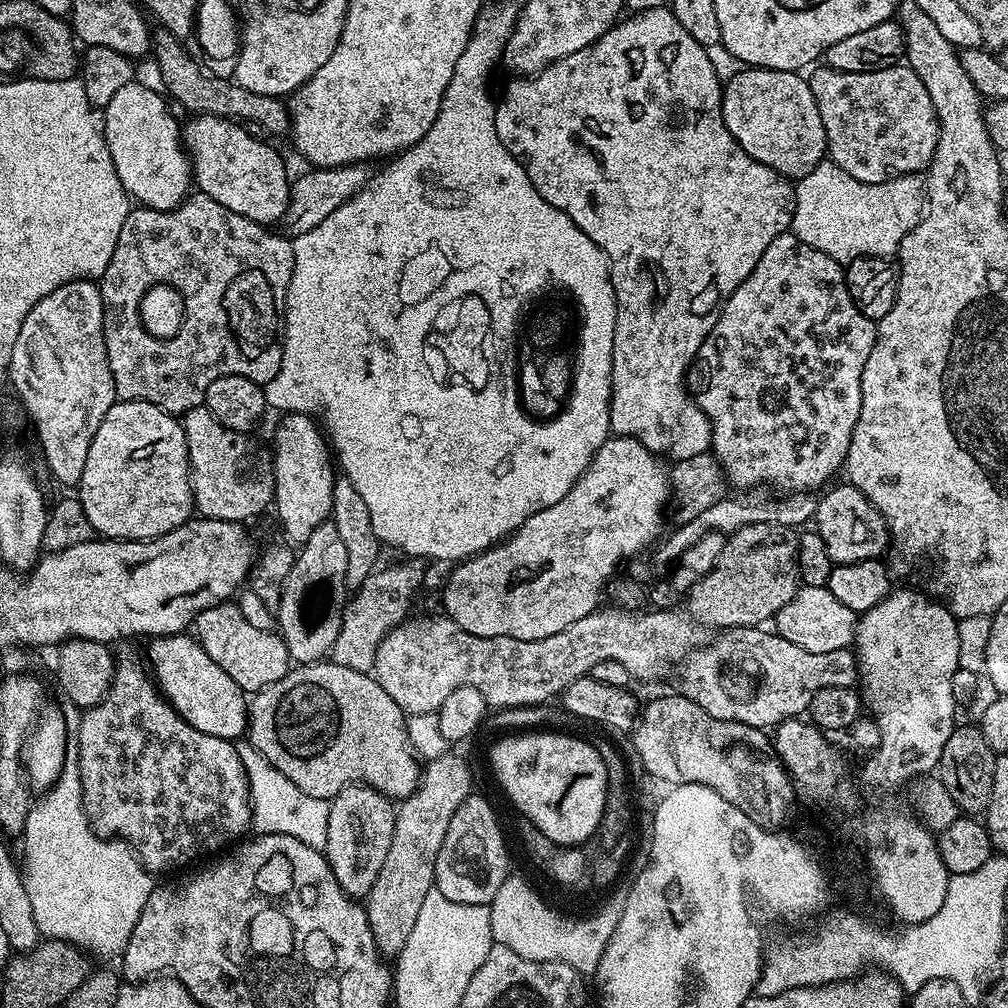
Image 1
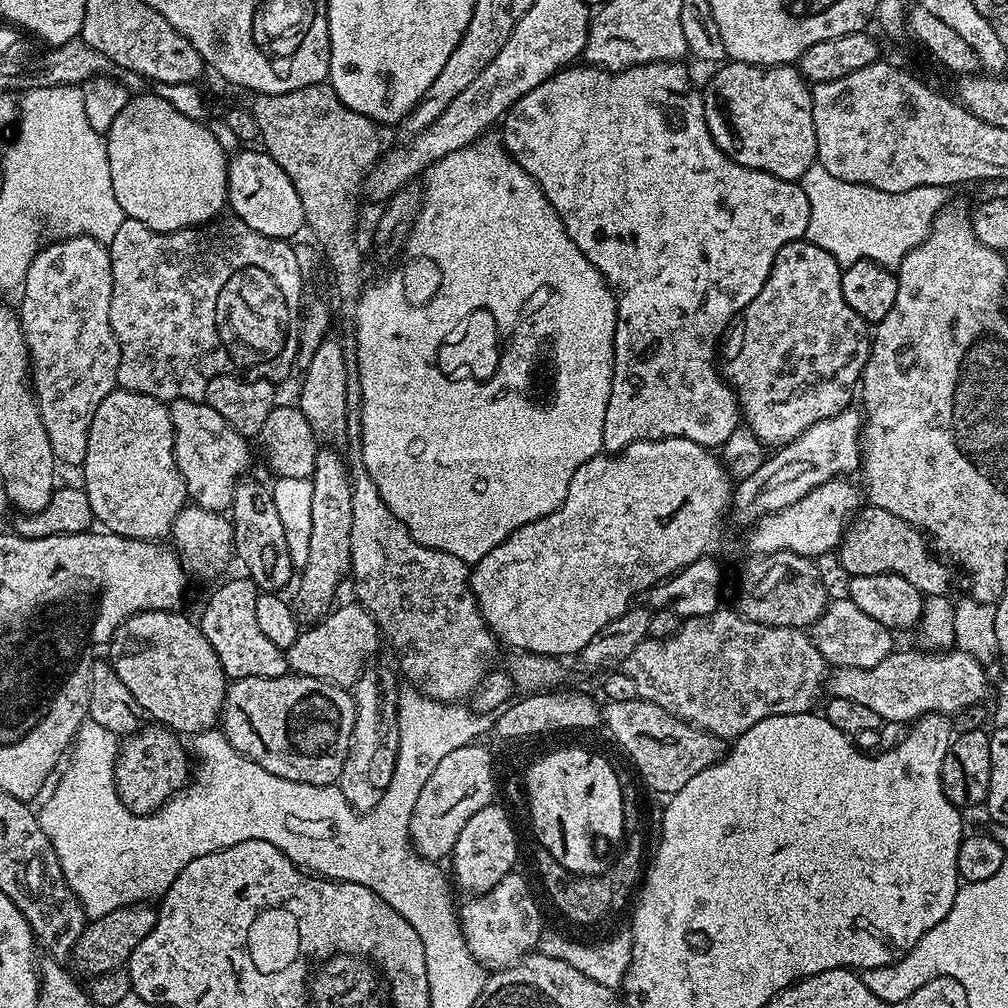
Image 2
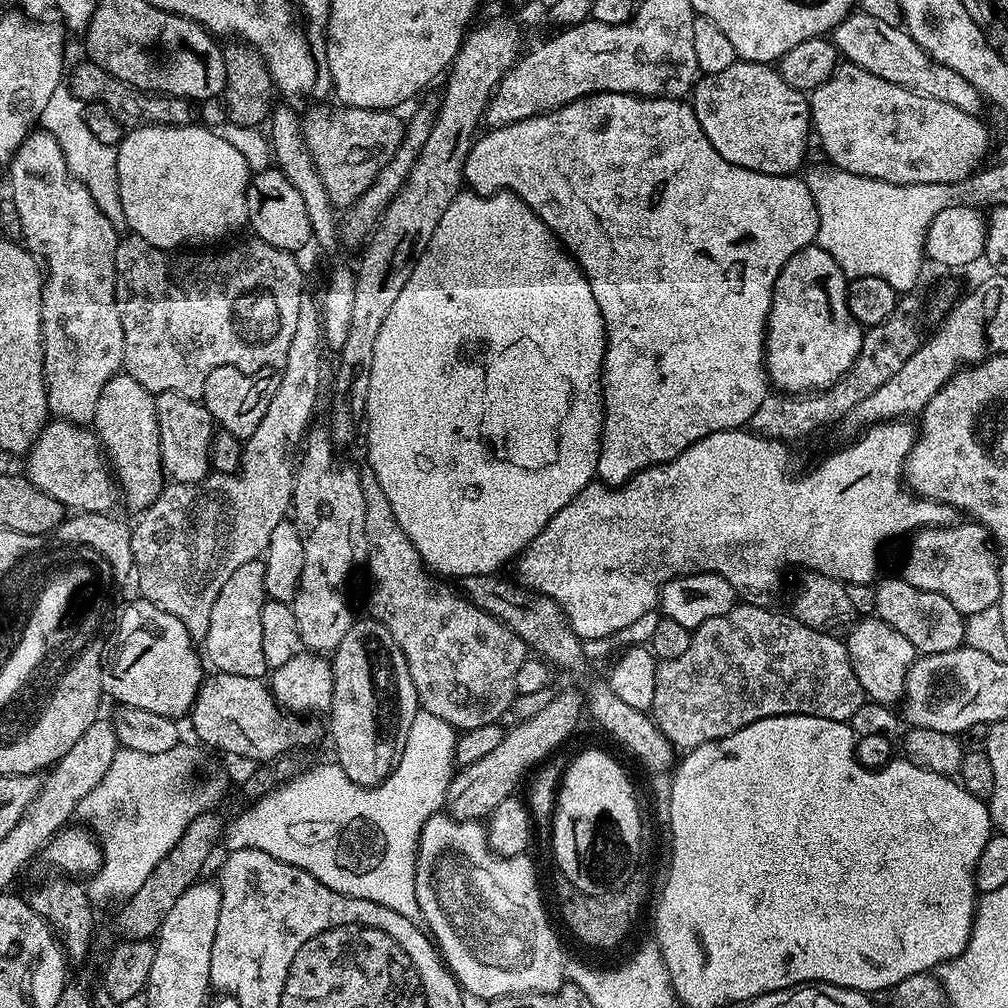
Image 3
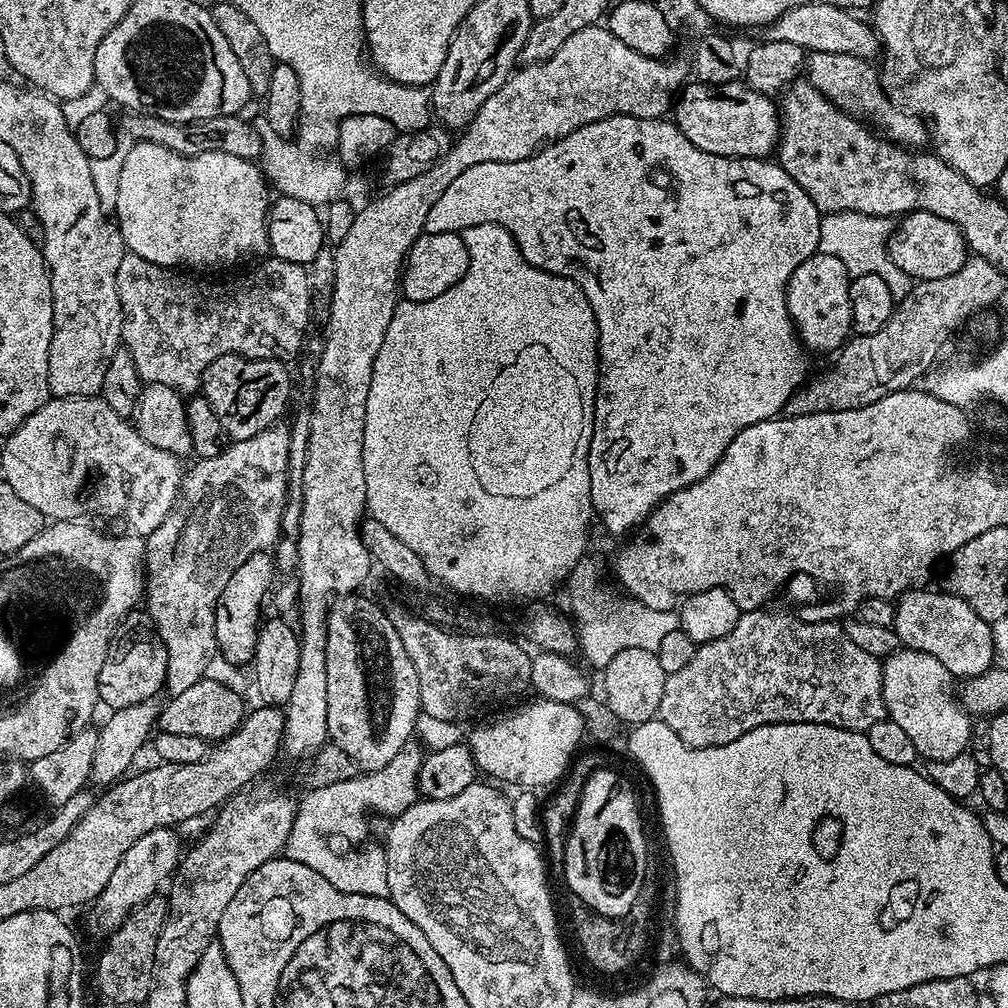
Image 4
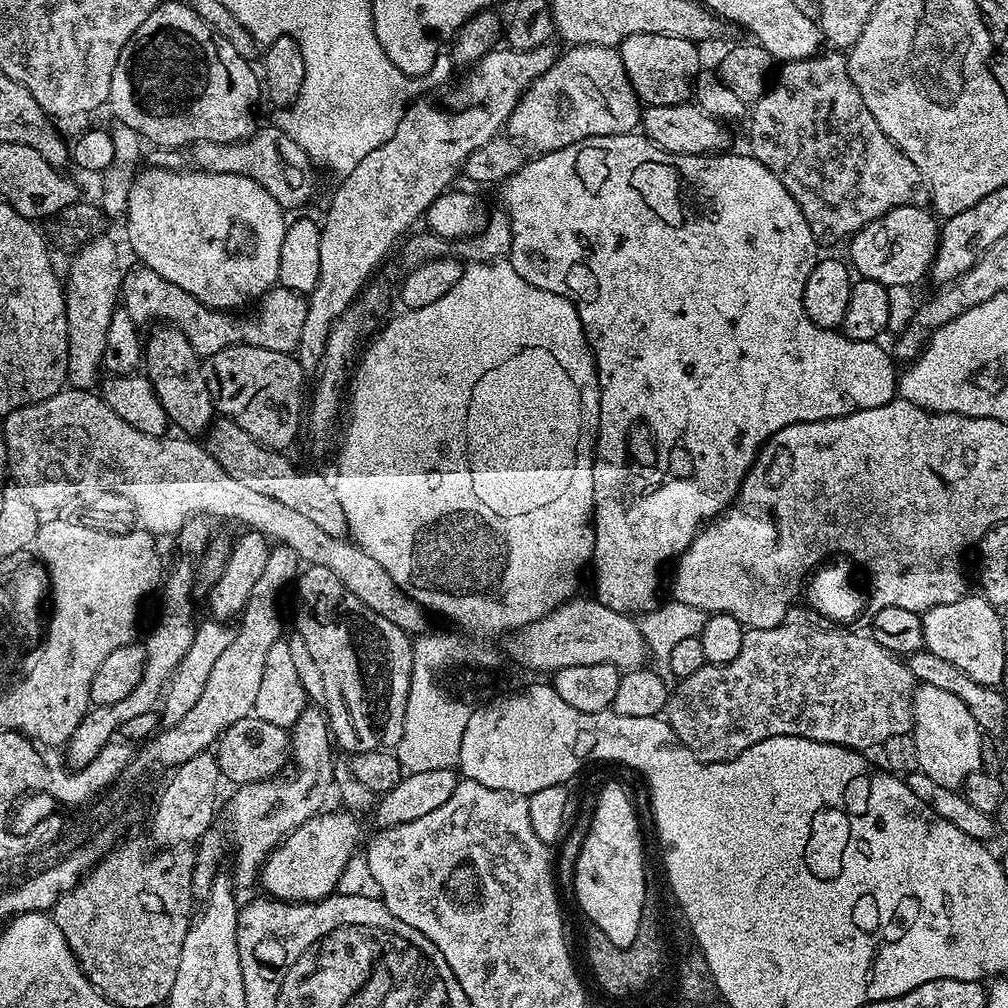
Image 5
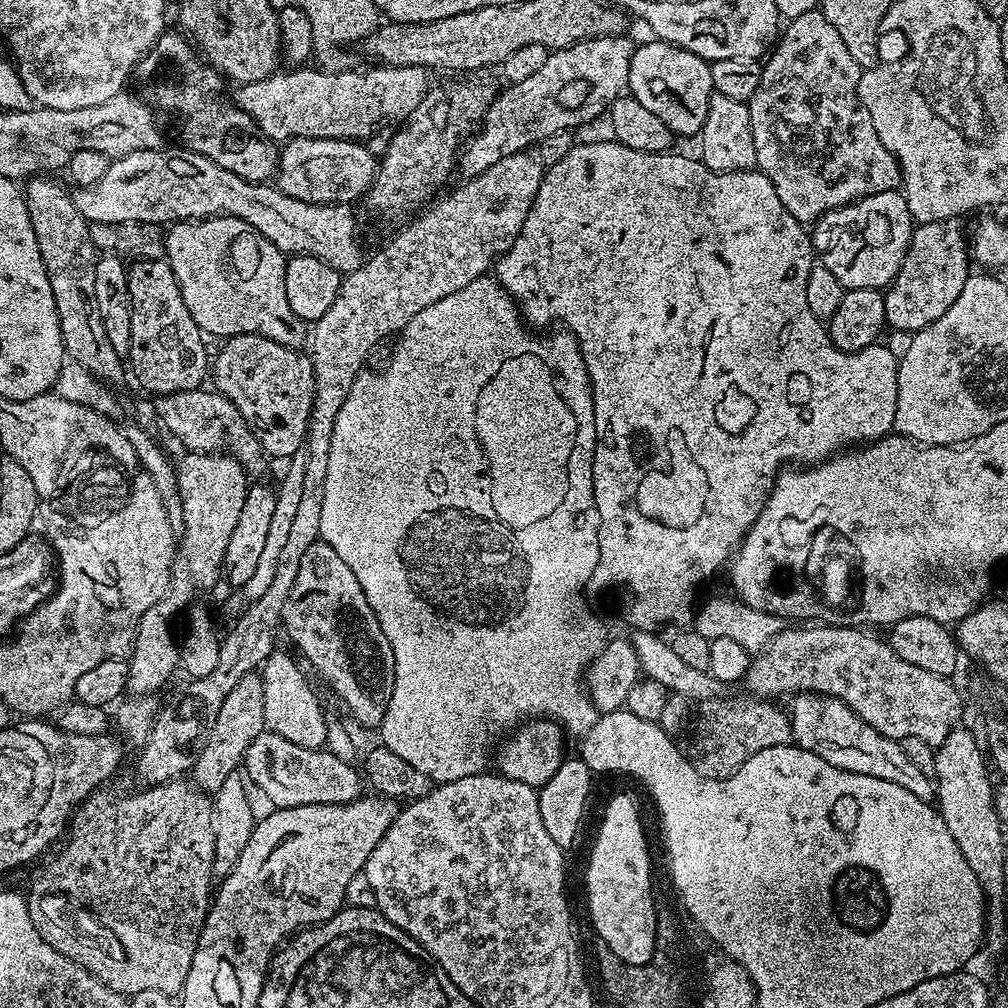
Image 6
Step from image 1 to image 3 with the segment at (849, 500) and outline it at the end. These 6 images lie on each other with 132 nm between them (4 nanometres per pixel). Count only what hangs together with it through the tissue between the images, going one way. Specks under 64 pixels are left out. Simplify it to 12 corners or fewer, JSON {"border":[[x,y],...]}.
{"border":[[983,524],[921,528],[902,578],[967,618],[1000,602]]}

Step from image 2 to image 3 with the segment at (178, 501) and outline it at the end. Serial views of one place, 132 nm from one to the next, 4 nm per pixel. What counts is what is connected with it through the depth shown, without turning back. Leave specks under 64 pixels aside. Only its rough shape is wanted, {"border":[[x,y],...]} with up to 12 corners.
{"border":[[106,382],[91,422],[122,500],[143,510],[166,477],[156,396]]}

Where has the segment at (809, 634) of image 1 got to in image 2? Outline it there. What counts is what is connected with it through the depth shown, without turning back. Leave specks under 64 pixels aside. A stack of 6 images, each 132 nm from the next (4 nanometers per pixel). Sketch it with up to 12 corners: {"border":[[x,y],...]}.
{"border":[[850,599],[831,601],[810,635],[829,665],[873,668],[890,629]]}

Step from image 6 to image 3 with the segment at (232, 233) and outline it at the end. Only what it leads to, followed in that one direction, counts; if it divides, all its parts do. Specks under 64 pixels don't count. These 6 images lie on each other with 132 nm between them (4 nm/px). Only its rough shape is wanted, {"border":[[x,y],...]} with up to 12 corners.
{"border":[[199,123],[125,131],[124,224],[204,246],[248,224],[250,171]]}

